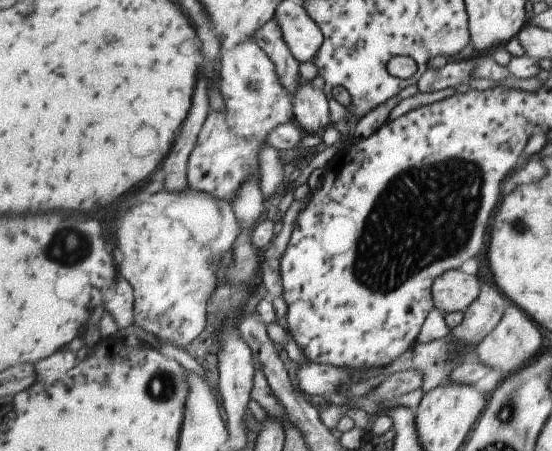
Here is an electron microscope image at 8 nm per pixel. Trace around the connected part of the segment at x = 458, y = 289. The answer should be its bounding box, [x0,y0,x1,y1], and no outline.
[433,270,483,313]

